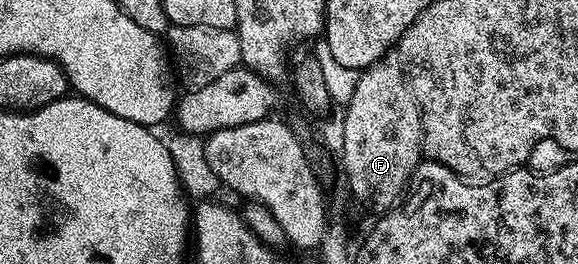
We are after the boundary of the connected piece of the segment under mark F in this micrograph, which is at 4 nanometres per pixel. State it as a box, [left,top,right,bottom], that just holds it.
[342,62,424,213]

